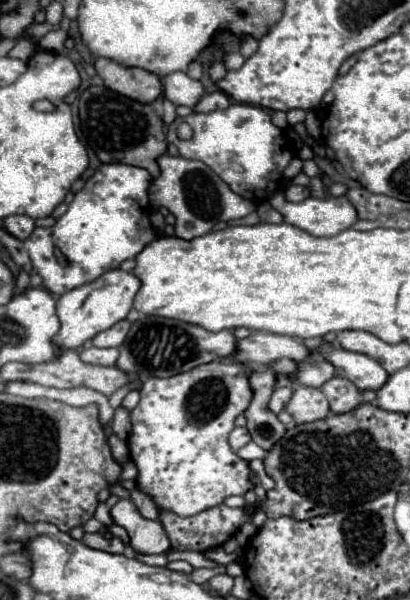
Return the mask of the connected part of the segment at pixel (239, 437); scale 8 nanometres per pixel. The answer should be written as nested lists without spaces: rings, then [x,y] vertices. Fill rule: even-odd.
[[[234,428],[234,430],[230,432],[230,436],[228,436],[228,442],[230,442],[232,450],[238,450],[238,448],[242,448],[244,444],[250,442],[250,434],[248,434],[246,428]]]

